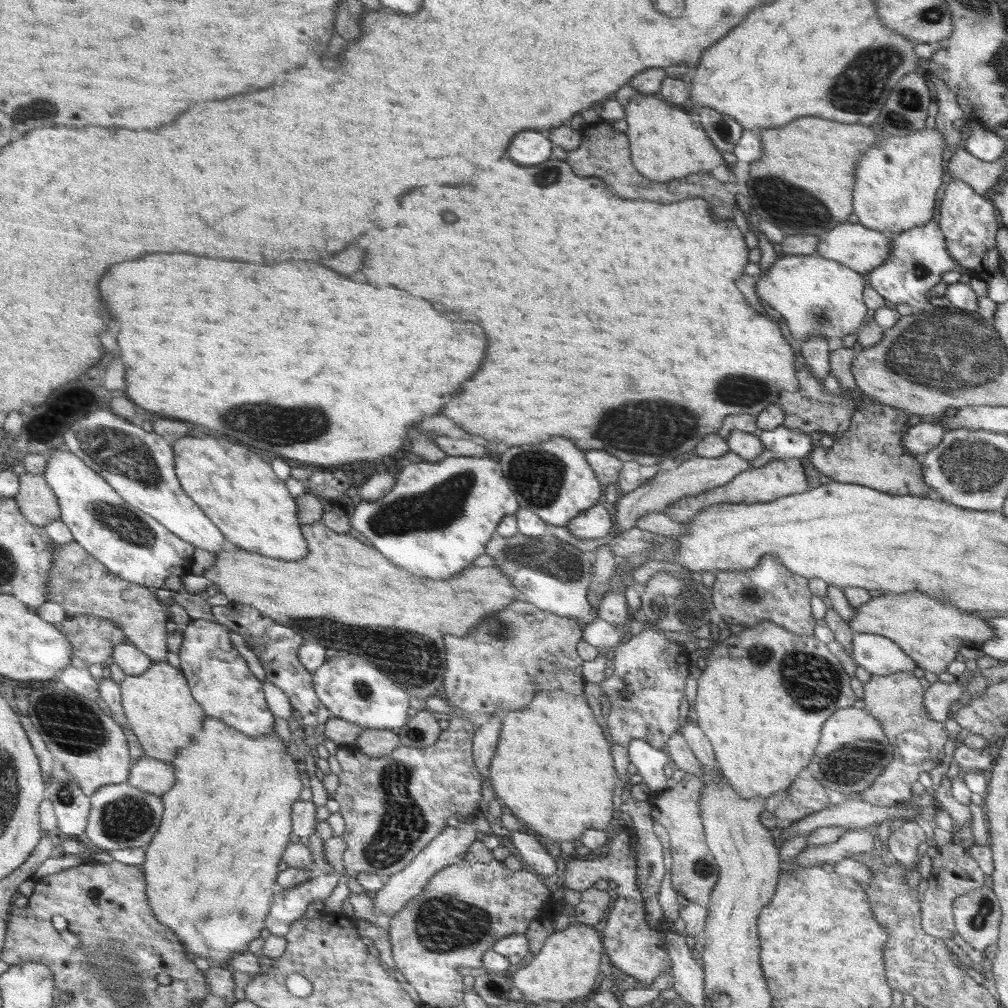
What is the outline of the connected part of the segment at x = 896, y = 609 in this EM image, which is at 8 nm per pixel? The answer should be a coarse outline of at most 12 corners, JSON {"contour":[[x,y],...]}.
{"contour":[[922,591],[883,592],[854,633],[889,638],[917,667],[947,672],[996,636],[986,619]]}

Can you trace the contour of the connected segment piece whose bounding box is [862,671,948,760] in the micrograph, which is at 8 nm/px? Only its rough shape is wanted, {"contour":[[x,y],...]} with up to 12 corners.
{"contour":[[912,671],[872,675],[864,710],[892,741],[924,732],[944,758],[945,722],[924,709],[925,689]]}

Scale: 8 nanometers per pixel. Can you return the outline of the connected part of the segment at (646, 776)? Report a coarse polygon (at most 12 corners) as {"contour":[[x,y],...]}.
{"contour":[[645,740],[630,741],[629,761],[636,766],[650,796],[667,789],[666,749]]}

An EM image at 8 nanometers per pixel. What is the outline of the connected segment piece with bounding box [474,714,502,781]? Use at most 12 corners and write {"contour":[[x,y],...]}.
{"contour":[[492,714],[474,733],[477,769],[490,781],[500,716]]}

